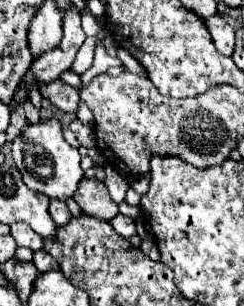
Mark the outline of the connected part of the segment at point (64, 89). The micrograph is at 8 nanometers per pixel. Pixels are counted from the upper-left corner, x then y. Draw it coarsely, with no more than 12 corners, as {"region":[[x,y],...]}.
{"region":[[58,77],[36,81],[44,99],[64,113],[78,111],[78,91]]}

